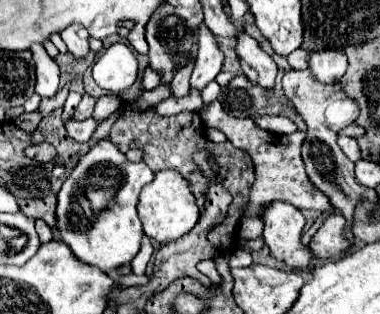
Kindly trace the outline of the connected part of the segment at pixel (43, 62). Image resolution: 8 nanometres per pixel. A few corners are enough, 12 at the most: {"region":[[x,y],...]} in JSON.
{"region":[[31,45],[37,75],[35,93],[55,95],[59,67],[43,45]]}

